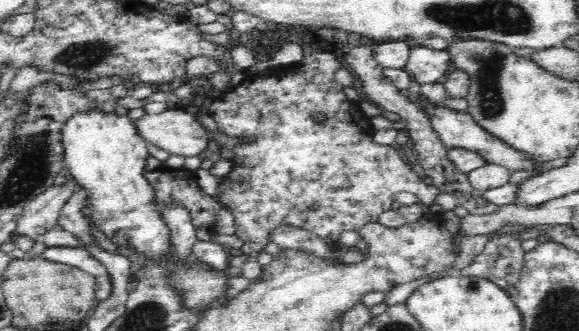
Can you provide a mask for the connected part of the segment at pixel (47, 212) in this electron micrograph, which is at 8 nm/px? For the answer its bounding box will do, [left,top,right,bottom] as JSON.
[16,183,78,239]

